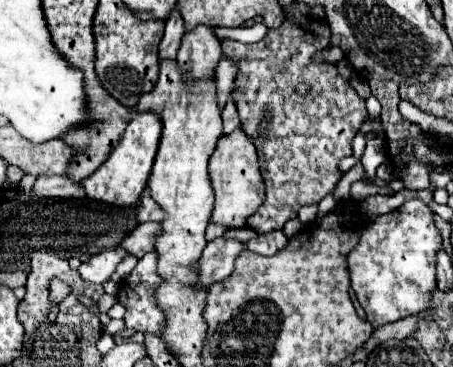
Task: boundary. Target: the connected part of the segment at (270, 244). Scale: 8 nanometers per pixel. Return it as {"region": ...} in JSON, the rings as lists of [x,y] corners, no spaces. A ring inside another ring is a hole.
{"region":[[[272,230],[270,234],[260,234],[260,236],[244,242],[246,248],[250,248],[252,252],[260,252],[264,256],[272,256],[276,250],[284,248],[286,244],[288,244],[288,238],[284,236],[282,230]]]}

